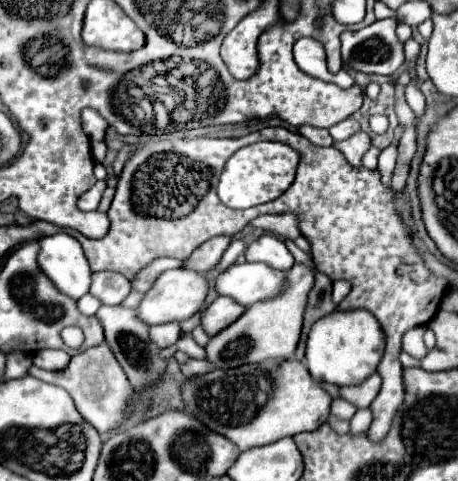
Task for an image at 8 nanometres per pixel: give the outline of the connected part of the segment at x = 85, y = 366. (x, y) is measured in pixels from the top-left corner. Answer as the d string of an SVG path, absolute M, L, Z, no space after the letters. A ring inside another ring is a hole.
M102 342L100 346L94 346L78 356L72 356L70 364L60 370L60 372L44 372L42 378L54 378L56 386L64 388L70 392L78 412L82 414L82 418L92 424L100 434L118 428L124 418L126 418L126 410L130 406L130 398L132 398L132 388L128 384L128 378L124 374L124 370L120 370L118 360L114 358L112 350Z

